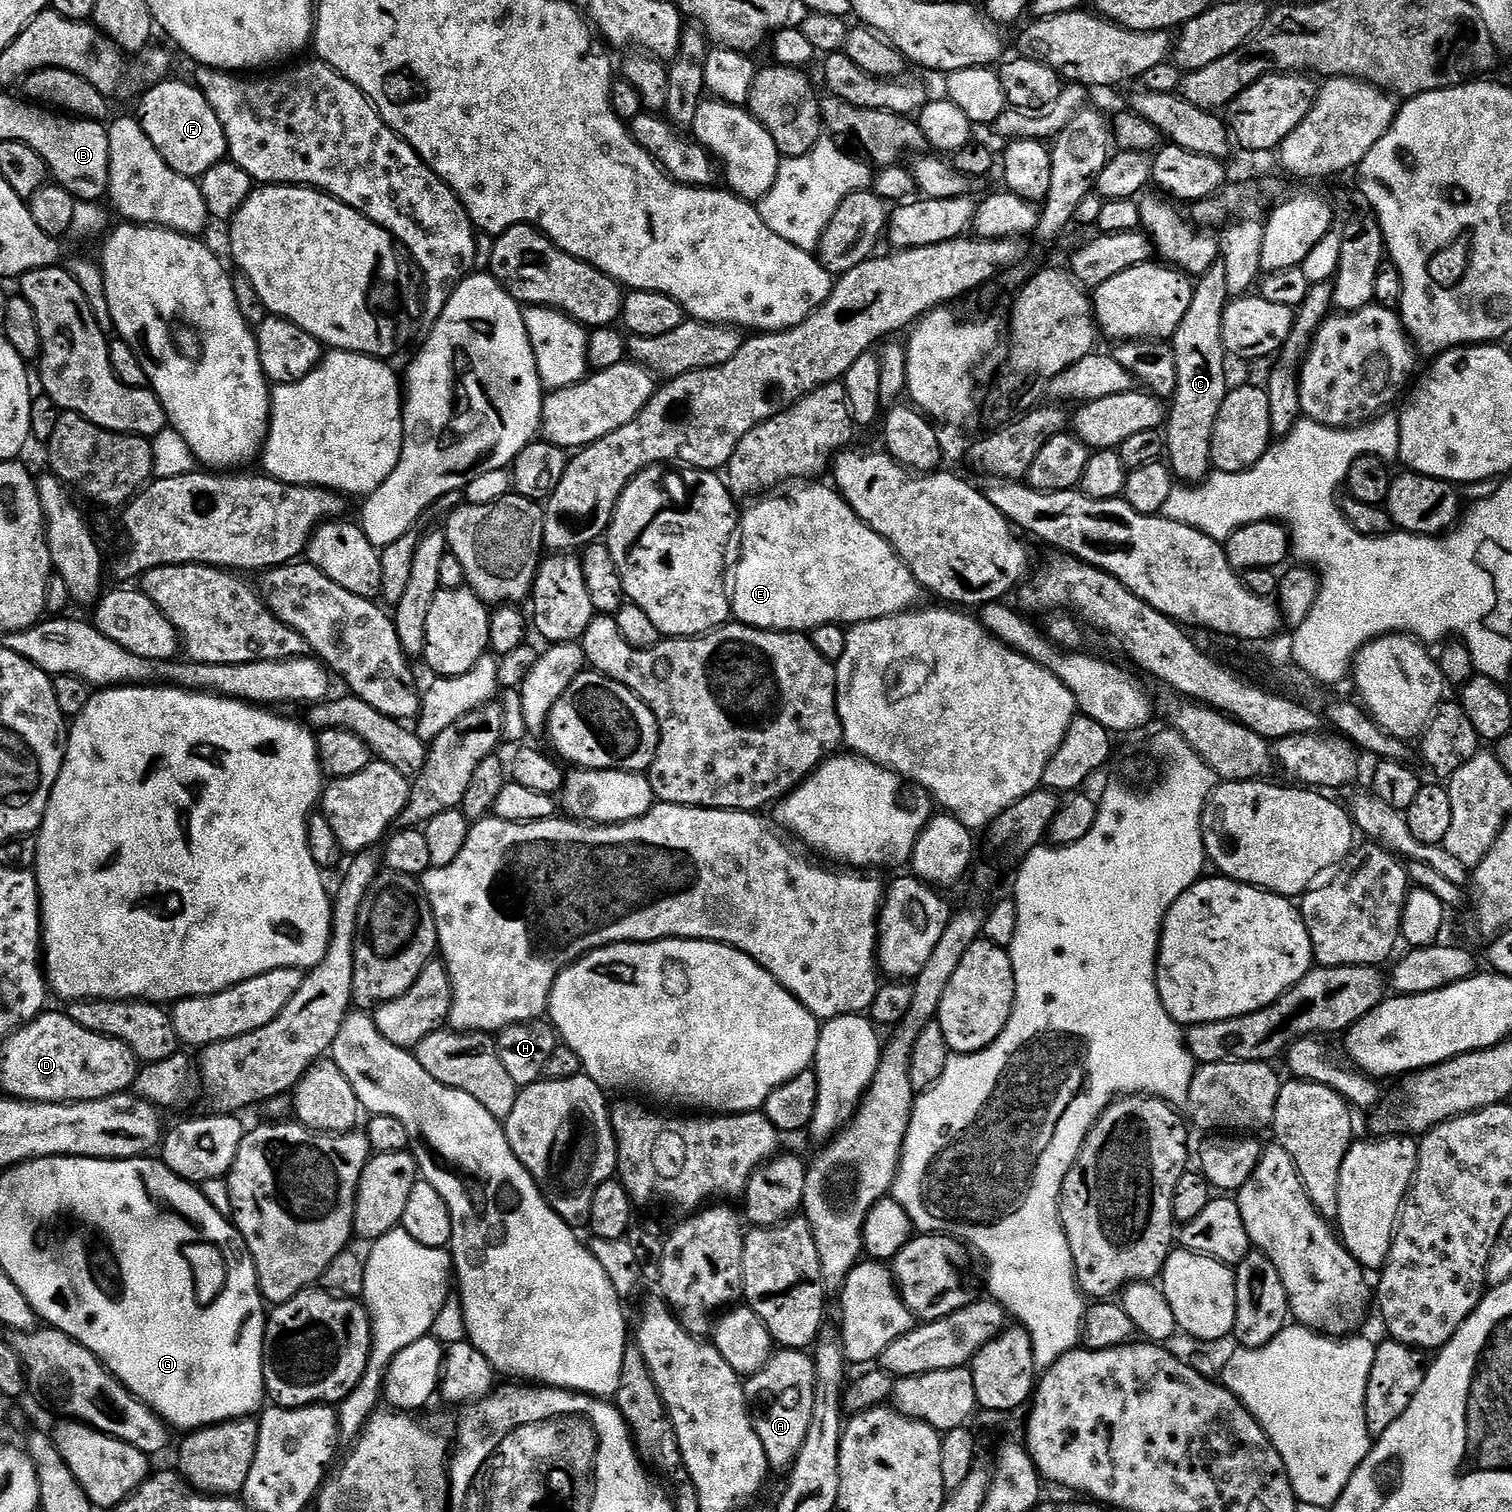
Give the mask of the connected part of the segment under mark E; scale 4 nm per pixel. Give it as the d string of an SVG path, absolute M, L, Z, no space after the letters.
M792 482L783 490L775 494L768 494L763 497L753 508L743 509L738 520L738 544L740 540L740 561L736 564L736 577L730 580L730 599L732 602L732 616L741 624L748 624L751 628L765 628L771 632L803 632L811 633L813 628L826 626L827 624L838 624L841 626L851 626L861 624L867 620L877 620L887 616L898 616L907 613L917 607L916 599L922 596L922 589L919 582L914 578L914 574L908 569L903 558L896 553L872 527L849 506L840 495L839 491L831 483L824 482Z

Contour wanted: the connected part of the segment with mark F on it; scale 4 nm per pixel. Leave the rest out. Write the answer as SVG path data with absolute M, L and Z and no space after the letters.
M165 78L147 89L149 92L140 100L138 119L146 138L154 142L173 170L183 176L199 178L210 166L228 156L226 134L222 122L218 122L218 114L214 114L210 102L206 102L195 83L172 79Z

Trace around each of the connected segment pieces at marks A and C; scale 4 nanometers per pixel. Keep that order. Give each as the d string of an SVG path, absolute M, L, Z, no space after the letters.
M785 1348L773 1351L772 1357L758 1374L744 1380L744 1393L748 1403L748 1415L766 1450L769 1469L791 1469L806 1434L809 1433L816 1401L816 1362L807 1351Z
M1218 262L1206 270L1206 274L1195 281L1190 310L1186 310L1182 322L1178 322L1178 330L1170 338L1174 350L1174 362L1178 362L1178 386L1176 393L1170 397L1170 407L1166 412L1166 463L1172 475L1180 482L1199 482L1208 477L1212 467L1212 439L1214 438L1214 422L1218 422L1218 410L1224 408L1224 400L1230 391L1228 384L1228 368L1224 365L1226 353L1222 342L1222 318L1224 306L1230 297L1226 286L1226 266Z

